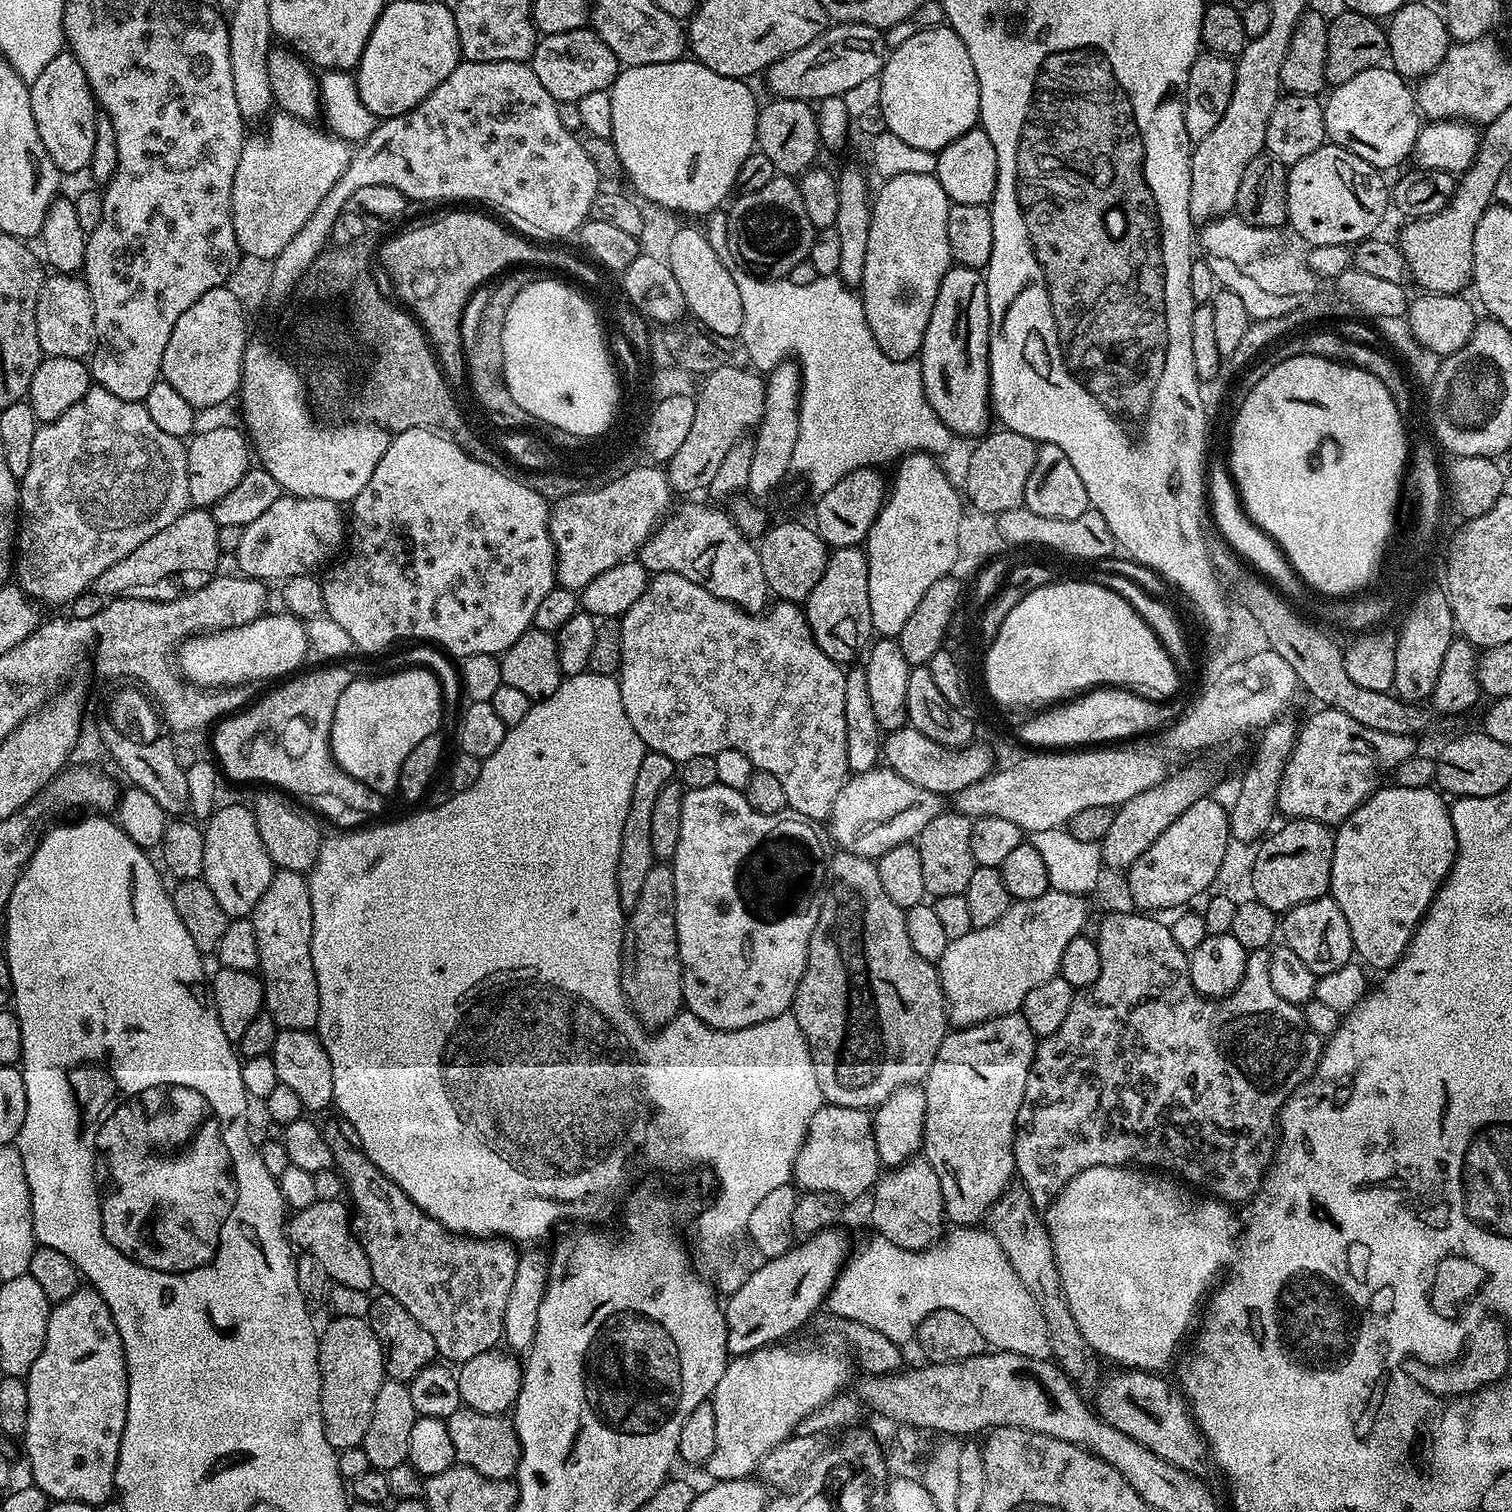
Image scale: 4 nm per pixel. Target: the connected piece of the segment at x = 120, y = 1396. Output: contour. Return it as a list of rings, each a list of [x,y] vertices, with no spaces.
[[[81,1286],[70,1298],[66,1298],[58,1305],[55,1305],[48,1319],[46,1326],[46,1342],[42,1354],[38,1354],[38,1359],[34,1366],[30,1366],[26,1377],[28,1393],[30,1394],[30,1414],[26,1414],[26,1430],[22,1437],[24,1452],[28,1455],[28,1464],[32,1467],[31,1483],[35,1487],[42,1489],[48,1496],[49,1501],[73,1500],[99,1506],[107,1504],[113,1499],[116,1487],[116,1463],[120,1453],[120,1443],[122,1442],[122,1430],[126,1426],[126,1410],[128,1409],[128,1367],[124,1357],[124,1347],[122,1338],[118,1334],[118,1326],[114,1326],[112,1311],[106,1306],[106,1302],[100,1297],[95,1288],[91,1286]]]

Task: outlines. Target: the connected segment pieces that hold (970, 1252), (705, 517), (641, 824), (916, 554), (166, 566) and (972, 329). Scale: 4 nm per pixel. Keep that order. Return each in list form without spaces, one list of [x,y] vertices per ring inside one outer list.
[[[984,1226],[953,1227],[943,1242],[933,1244],[923,1252],[902,1250],[894,1246],[894,1242],[878,1234],[873,1235],[873,1240],[866,1241],[857,1252],[855,1249],[849,1255],[834,1286],[828,1292],[826,1308],[840,1316],[841,1321],[862,1322],[886,1334],[886,1338],[901,1346],[907,1345],[907,1340],[911,1341],[915,1337],[922,1321],[934,1314],[934,1310],[958,1310],[958,1314],[970,1318],[970,1322],[978,1326],[989,1349],[1022,1354],[1035,1360],[1046,1360],[1050,1356],[1046,1322],[1030,1290],[1022,1286],[1022,1278],[1018,1278],[1014,1266],[1010,1264],[1010,1258],[1006,1258],[1002,1246],[998,1246],[998,1238],[994,1238]]]
[[[684,504],[678,508],[640,547],[640,565],[649,574],[682,574],[690,578],[690,582],[702,586],[702,590],[710,590],[714,598],[735,604],[744,612],[763,613],[769,607],[770,593],[766,574],[762,574],[759,547],[741,532],[727,511],[719,512],[704,504]]]
[[[645,751],[638,778],[634,778],[630,810],[626,810],[626,822],[622,822],[622,842],[618,854],[618,898],[626,910],[630,910],[638,902],[638,894],[642,894],[646,874],[650,874],[653,864],[657,863],[654,858],[654,846],[650,842],[650,817],[654,815],[654,802],[658,799],[662,786],[669,784],[677,772],[677,761],[666,758],[666,754],[661,752]]]
[[[910,452],[895,467],[897,467],[896,477],[890,480],[890,491],[883,506],[880,507],[880,513],[873,522],[866,541],[870,618],[872,631],[880,638],[899,637],[902,626],[906,626],[910,614],[914,614],[914,609],[918,607],[918,602],[922,602],[926,590],[930,590],[934,582],[951,573],[959,552],[959,534],[966,520],[961,493],[957,485],[952,484],[948,475],[940,468],[939,459],[935,455],[927,452]]]
[[[189,507],[188,511],[174,518],[170,526],[158,530],[158,534],[150,534],[138,550],[130,550],[126,558],[114,562],[94,578],[91,591],[105,598],[138,598],[139,600],[155,600],[156,583],[168,580],[171,576],[180,576],[183,572],[217,571],[216,563],[222,559],[220,547],[216,545],[217,524],[207,508]]]
[[[956,264],[940,279],[938,298],[934,298],[930,326],[926,326],[918,359],[922,386],[930,406],[934,406],[934,414],[938,414],[957,437],[979,438],[989,431],[988,419],[991,421],[994,416],[990,403],[989,350],[990,302],[984,272]]]

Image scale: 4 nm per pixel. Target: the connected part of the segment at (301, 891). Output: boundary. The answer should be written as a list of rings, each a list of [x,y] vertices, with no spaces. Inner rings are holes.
[[[286,870],[273,871],[270,886],[266,886],[266,894],[258,898],[258,906],[254,906],[251,917],[254,935],[258,938],[259,975],[264,985],[264,1008],[267,1015],[274,1018],[277,1029],[312,1030],[318,1022],[318,978],[314,970],[314,962],[310,954],[312,945],[312,911],[310,910],[310,890],[305,873]]]

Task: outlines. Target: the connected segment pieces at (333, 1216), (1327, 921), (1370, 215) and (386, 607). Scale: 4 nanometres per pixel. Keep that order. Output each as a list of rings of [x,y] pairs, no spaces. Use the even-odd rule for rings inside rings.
[[[316,1199],[310,1206],[293,1211],[286,1224],[288,1239],[299,1251],[301,1248],[306,1255],[313,1256],[332,1282],[350,1286],[350,1290],[368,1292],[373,1287],[370,1262],[366,1258],[364,1245],[360,1243],[359,1235],[354,1231],[349,1205],[347,1203],[344,1205],[344,1203],[343,1199]]]
[[[1331,895],[1314,898],[1314,902],[1302,902],[1302,906],[1294,906],[1282,916],[1282,940],[1310,970],[1319,978],[1330,974],[1330,970],[1338,970],[1338,966],[1346,966],[1354,956],[1350,926],[1346,926],[1346,914],[1333,900]]]
[[[1325,142],[1314,154],[1306,154],[1306,158],[1291,165],[1288,170],[1288,224],[1293,232],[1299,234],[1308,246],[1334,246],[1346,244],[1355,246],[1367,240],[1380,224],[1384,211],[1390,208],[1390,188],[1382,177],[1381,169],[1375,168],[1370,162],[1358,158],[1345,148]]]
[[[428,428],[398,432],[389,439],[386,454],[382,454],[382,462],[374,466],[370,482],[366,482],[355,500],[351,501],[352,520],[350,516],[350,527],[346,532],[346,551],[320,580],[326,615],[334,618],[334,622],[338,622],[338,626],[342,626],[346,634],[350,634],[357,649],[380,652],[383,648],[390,647],[395,640],[412,640],[408,642],[431,642],[452,658],[465,658],[470,655],[499,657],[507,648],[514,646],[514,642],[518,642],[524,632],[532,628],[532,619],[538,611],[538,605],[542,603],[542,598],[546,598],[546,594],[550,594],[550,590],[557,587],[556,547],[548,529],[550,504],[542,494],[530,490],[530,486],[523,479],[515,480],[504,471],[503,467],[495,468],[476,461],[456,442],[450,443],[447,435],[437,434]]]

